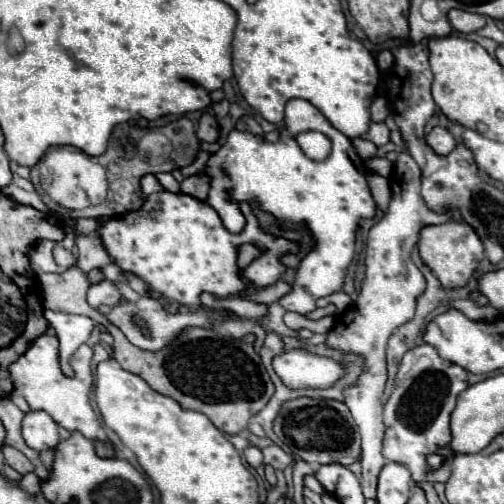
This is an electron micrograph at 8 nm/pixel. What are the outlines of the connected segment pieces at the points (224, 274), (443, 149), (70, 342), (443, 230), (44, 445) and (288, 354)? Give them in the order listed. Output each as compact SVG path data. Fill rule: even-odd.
M145 175L141 179L141 187L143 187L143 193L145 193L143 207L137 213L125 213L123 217L113 217L113 219L105 221L99 227L99 233L101 233L105 249L117 261L117 265L125 273L133 273L133 275L141 277L155 291L159 291L163 295L163 301L167 303L169 311L177 311L179 305L187 305L189 309L197 311L199 305L201 305L199 295L203 291L209 291L217 297L237 297L243 291L247 281L251 281L257 287L267 287L267 285L275 283L281 277L281 273L285 273L285 267L279 263L279 257L283 253L297 251L295 243L291 243L287 239L273 239L271 235L263 233L247 203L243 203L243 213L245 213L245 221L247 221L245 229L241 233L231 233L231 231L225 229L219 215L207 203L197 201L197 199L183 195L183 193L165 191L159 185L159 181L155 179L155 175ZM241 243L255 245L261 251L261 255L243 271L243 275L237 275L237 247Z
M433 127L431 131L429 131L429 135L427 135L427 143L431 145L431 149L435 151L435 153L439 153L439 155L447 155L447 153L451 153L453 149L455 149L455 139L453 139L453 135L447 131L447 129L443 129L443 127Z
M45 309L43 317L47 319L49 327L55 329L55 335L59 339L59 363L63 373L72 377L74 375L69 357L75 353L75 349L83 343L87 343L91 331L93 331L93 321L83 315L71 315L71 313L61 313L53 309Z
M449 221L443 225L429 225L421 231L419 257L437 275L437 279L441 281L445 289L457 289L469 283L471 275L477 271L479 263L485 259L485 251L477 233L467 223Z
M29 411L23 419L23 439L37 453L55 449L59 443L59 427L51 415L43 411Z
M301 347L275 355L273 369L289 389L327 389L345 375L343 363Z

